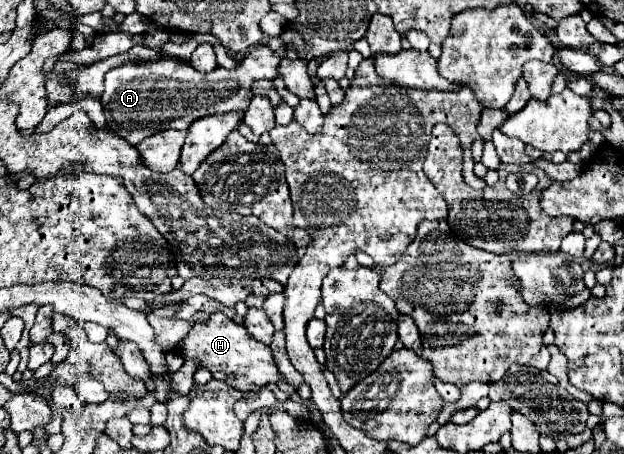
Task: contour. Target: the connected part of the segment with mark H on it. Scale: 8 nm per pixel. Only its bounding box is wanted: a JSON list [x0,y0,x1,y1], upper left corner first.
[181,313,285,391]

